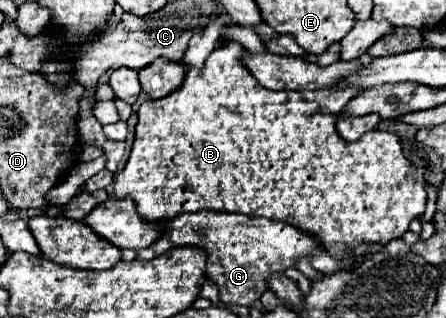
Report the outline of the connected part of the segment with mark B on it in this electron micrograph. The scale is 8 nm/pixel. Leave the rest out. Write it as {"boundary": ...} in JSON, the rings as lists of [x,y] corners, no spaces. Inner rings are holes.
{"boundary":[[[237,41],[227,43],[225,47],[215,49],[207,61],[205,67],[201,71],[195,71],[189,67],[187,77],[183,87],[177,89],[177,93],[173,91],[171,95],[163,97],[163,99],[148,100],[139,107],[139,123],[137,123],[137,135],[135,135],[135,143],[129,155],[127,165],[115,175],[115,197],[125,199],[131,197],[137,203],[137,211],[141,217],[151,219],[151,221],[161,221],[161,219],[173,219],[181,213],[189,213],[189,211],[197,211],[197,209],[209,209],[209,211],[227,211],[227,213],[243,213],[243,215],[255,215],[255,217],[267,217],[267,219],[275,219],[275,221],[287,221],[293,227],[313,235],[321,247],[325,247],[325,251],[333,257],[341,257],[345,251],[349,251],[347,247],[351,247],[351,253],[355,253],[357,257],[363,255],[367,251],[367,247],[371,243],[383,243],[387,245],[393,239],[403,237],[403,233],[409,229],[409,223],[413,219],[417,219],[419,215],[423,215],[425,211],[425,203],[427,203],[427,191],[425,191],[425,179],[423,179],[423,169],[413,167],[401,149],[399,137],[395,133],[387,133],[387,131],[371,131],[365,133],[365,137],[357,139],[357,143],[345,143],[345,139],[341,139],[335,131],[335,115],[339,115],[341,107],[351,99],[362,93],[364,89],[355,87],[345,88],[345,91],[335,91],[335,89],[325,89],[321,93],[317,91],[269,91],[265,87],[261,87],[253,75],[241,65],[241,55],[243,55],[243,47]]]}

